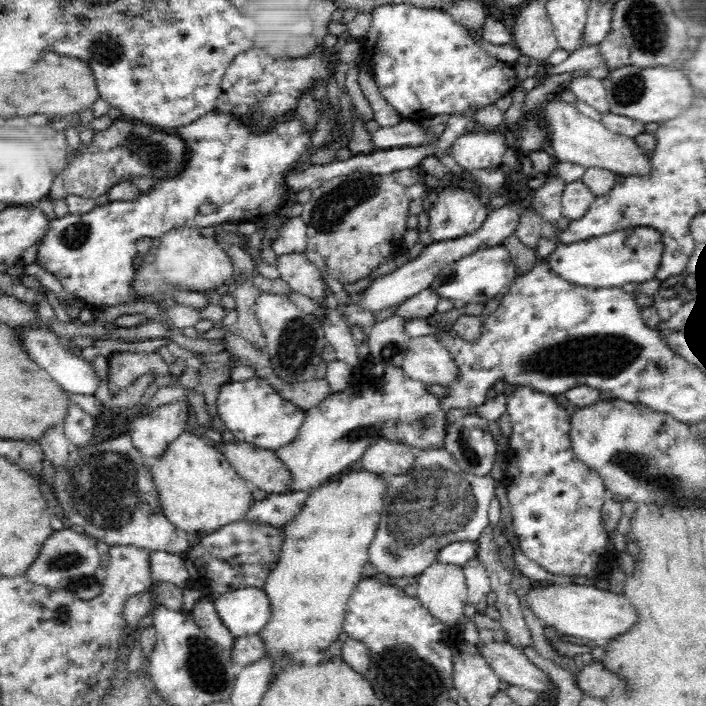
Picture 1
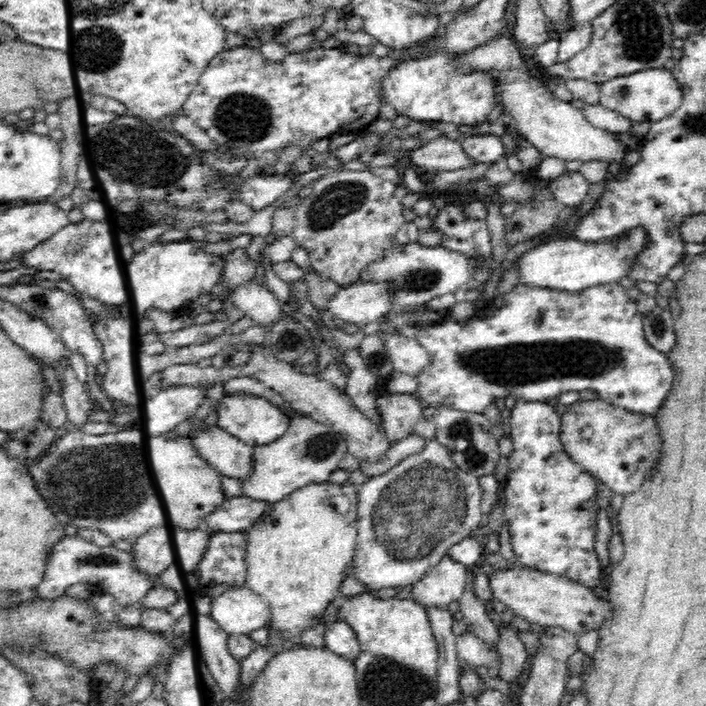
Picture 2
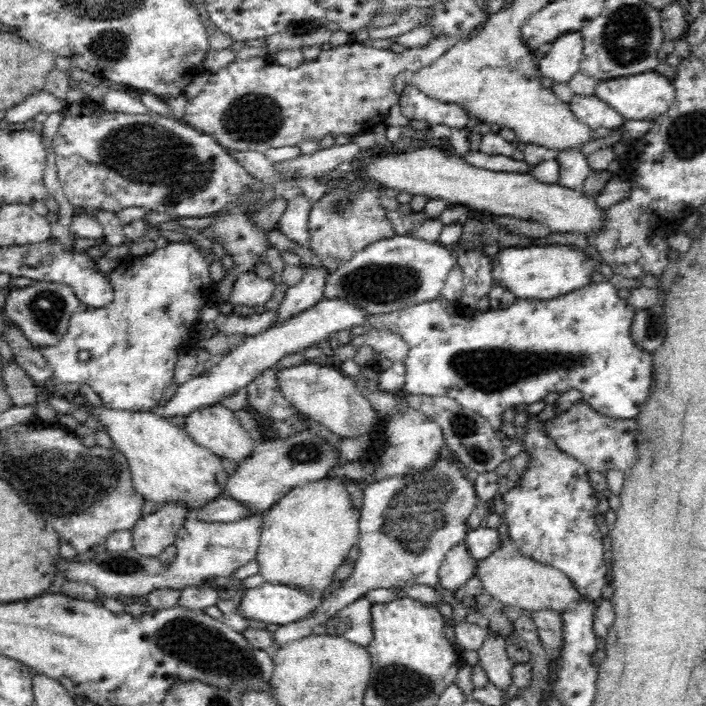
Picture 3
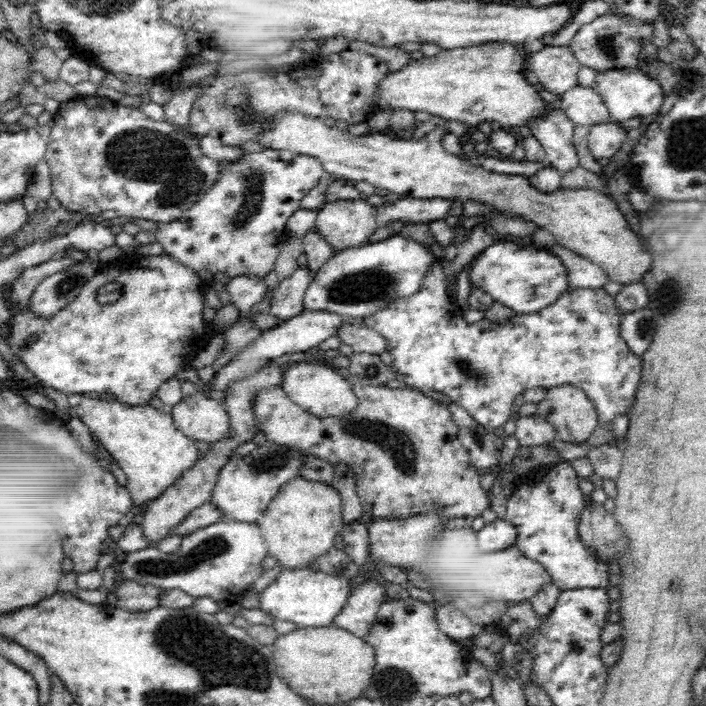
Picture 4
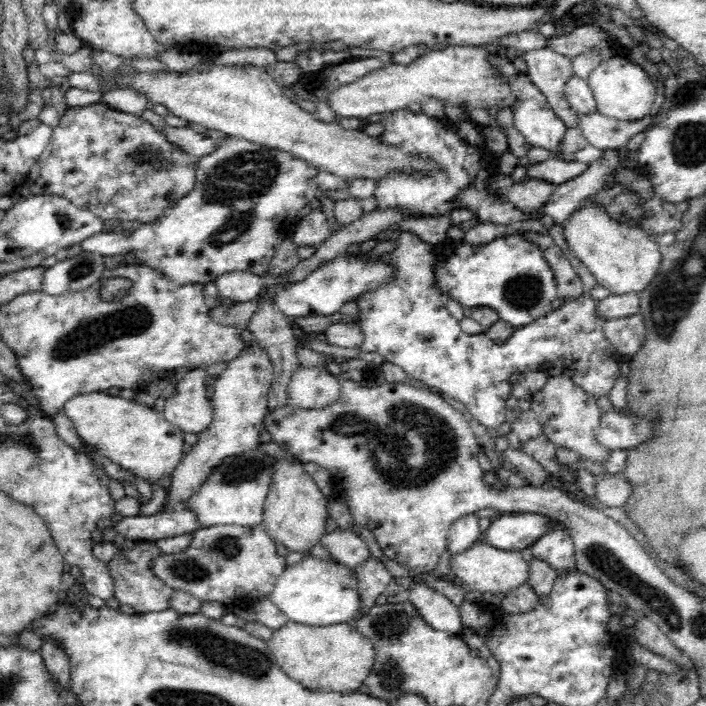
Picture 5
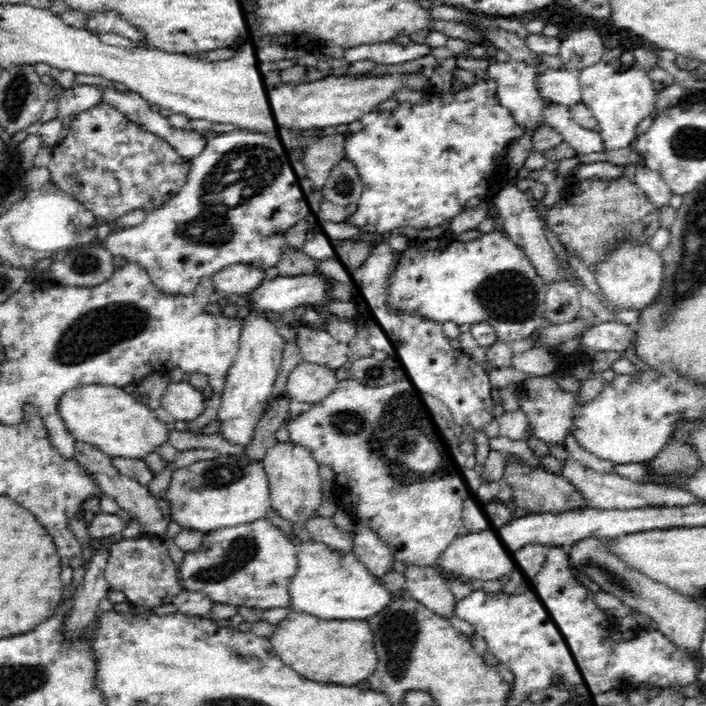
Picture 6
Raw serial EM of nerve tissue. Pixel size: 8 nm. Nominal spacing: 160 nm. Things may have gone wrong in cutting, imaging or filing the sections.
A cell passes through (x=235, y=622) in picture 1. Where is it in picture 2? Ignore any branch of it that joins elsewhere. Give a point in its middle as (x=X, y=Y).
(x=240, y=611)

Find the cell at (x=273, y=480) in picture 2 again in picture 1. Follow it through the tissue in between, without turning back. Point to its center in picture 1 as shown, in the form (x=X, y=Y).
(x=383, y=402)

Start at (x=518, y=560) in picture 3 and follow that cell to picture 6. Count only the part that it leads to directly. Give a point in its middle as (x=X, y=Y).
(x=482, y=556)

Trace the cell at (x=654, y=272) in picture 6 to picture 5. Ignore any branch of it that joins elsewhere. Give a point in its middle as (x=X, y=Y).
(x=624, y=259)

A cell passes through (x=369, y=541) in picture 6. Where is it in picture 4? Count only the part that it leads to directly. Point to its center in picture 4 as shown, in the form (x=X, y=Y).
(x=365, y=602)

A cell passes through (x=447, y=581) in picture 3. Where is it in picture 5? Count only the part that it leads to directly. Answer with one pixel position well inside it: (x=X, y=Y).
(x=464, y=532)

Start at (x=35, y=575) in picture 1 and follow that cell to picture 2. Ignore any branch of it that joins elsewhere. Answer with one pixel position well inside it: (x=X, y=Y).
(x=73, y=560)

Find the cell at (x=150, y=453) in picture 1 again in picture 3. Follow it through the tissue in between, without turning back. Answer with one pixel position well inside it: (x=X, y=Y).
(x=236, y=370)

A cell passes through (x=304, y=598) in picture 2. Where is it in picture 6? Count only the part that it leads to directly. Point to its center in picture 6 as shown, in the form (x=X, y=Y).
(x=295, y=480)

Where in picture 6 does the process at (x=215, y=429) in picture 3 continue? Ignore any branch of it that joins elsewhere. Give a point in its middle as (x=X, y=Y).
(x=182, y=400)

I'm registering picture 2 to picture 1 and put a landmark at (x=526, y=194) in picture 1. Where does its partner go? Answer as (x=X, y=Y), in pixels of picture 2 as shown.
(x=523, y=195)

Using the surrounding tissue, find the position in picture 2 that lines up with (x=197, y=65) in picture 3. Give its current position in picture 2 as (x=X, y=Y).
(x=184, y=68)

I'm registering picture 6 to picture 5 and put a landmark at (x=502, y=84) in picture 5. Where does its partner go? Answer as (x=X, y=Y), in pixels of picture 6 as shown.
(x=497, y=87)

